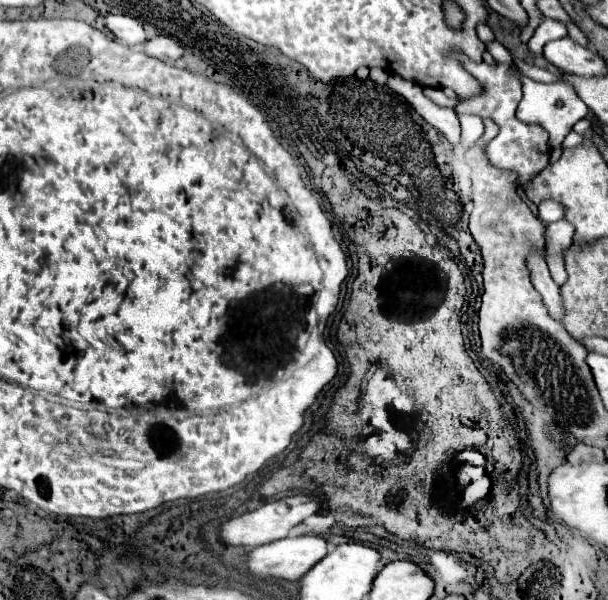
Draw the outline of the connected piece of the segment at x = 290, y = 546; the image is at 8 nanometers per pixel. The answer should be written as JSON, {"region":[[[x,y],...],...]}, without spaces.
{"region":[[[297,536],[297,538],[283,538],[271,544],[263,544],[253,548],[247,558],[249,570],[259,578],[285,578],[285,580],[299,580],[303,578],[325,554],[329,552],[329,544],[321,536]]]}

